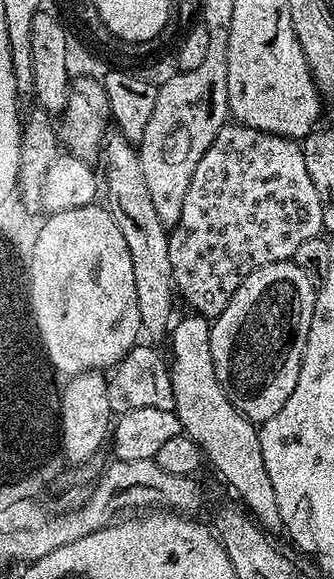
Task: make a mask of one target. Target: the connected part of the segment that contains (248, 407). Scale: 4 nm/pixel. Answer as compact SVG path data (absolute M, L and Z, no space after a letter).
M292 260L267 263L267 267L259 267L259 271L251 271L251 275L247 275L247 279L243 279L243 283L239 283L235 295L231 295L227 307L223 307L223 315L212 318L209 334L211 335L211 359L215 363L215 375L223 387L227 399L231 399L233 406L249 421L263 423L267 419L271 419L275 415L275 411L279 411L279 407L283 407L283 403L287 403L287 399L291 399L291 391L295 391L295 383L299 383L299 367L307 343L307 331L311 327L311 315L315 311L316 298L317 289L313 281L307 279L307 275L303 275L303 271L299 271L299 267L295 267Z

